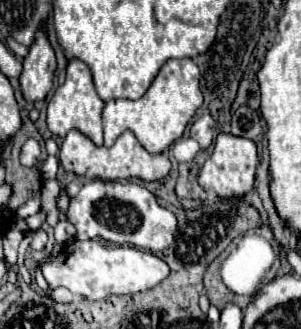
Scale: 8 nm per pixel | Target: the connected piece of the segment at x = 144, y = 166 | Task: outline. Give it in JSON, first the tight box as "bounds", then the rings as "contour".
{"bounds":[59,130,171,182],"contour":[[[71,130],[61,144],[59,160],[65,168],[65,172],[73,172],[79,178],[101,178],[101,180],[113,180],[113,182],[115,180],[127,180],[127,178],[139,178],[145,182],[155,182],[155,180],[165,178],[169,168],[171,168],[165,154],[157,154],[157,156],[149,154],[139,144],[135,134],[129,130],[123,132],[111,148],[105,148],[105,146],[97,148],[87,136],[83,136],[77,130]]]}

